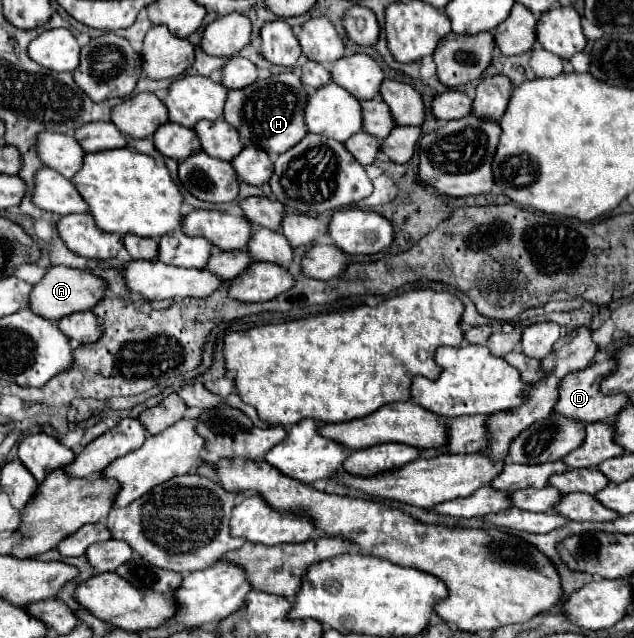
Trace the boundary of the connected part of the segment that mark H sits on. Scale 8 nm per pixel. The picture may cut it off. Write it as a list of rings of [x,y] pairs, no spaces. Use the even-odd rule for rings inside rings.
[[[286,71],[276,77],[258,79],[254,85],[244,89],[230,91],[224,107],[224,119],[240,131],[244,145],[248,143],[268,151],[270,155],[280,155],[308,135],[308,127],[304,127],[306,103],[308,91],[304,89],[300,77],[292,71]]]

